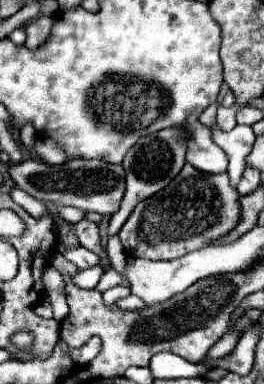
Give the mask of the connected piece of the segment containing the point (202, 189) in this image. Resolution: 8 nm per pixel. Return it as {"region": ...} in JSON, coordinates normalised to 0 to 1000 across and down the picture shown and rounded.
{"region":[[[708,424],[625,492],[595,497],[504,544],[451,602],[466,648],[496,669],[648,680],[739,648],[784,643],[898,591],[898,576],[913,570],[905,513],[898,492],[867,482],[860,451],[761,451]]]}

